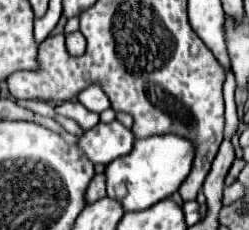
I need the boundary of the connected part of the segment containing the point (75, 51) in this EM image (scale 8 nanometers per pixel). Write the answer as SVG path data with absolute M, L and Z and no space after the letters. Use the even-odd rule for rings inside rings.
M79 31L67 33L65 37L67 37L67 49L71 55L81 55L85 51L85 37Z

